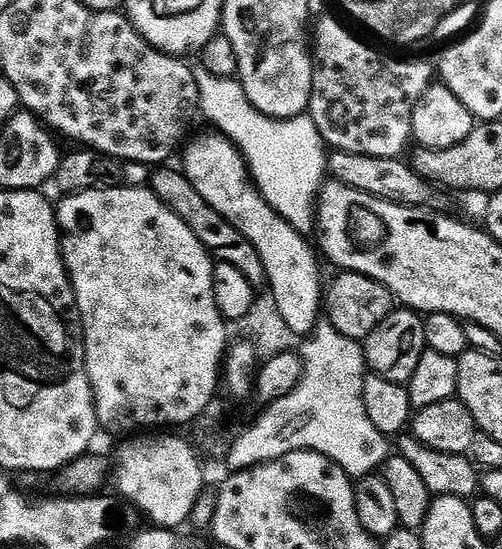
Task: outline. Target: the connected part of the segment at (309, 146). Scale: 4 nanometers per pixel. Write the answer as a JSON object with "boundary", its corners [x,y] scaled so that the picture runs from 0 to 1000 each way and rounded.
{"boundary":[[[406,126],[392,129],[390,153],[400,213],[410,213],[426,228],[420,231],[482,281],[522,362],[594,421],[624,421],[629,412],[629,362],[653,324],[653,268],[616,206],[592,208],[588,215],[538,215],[496,186],[480,149],[466,142],[432,142]]]}

